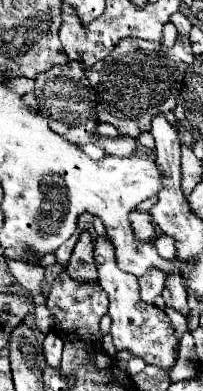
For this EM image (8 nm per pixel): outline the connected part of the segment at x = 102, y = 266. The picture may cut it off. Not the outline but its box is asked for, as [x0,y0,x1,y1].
[94,236,178,368]

